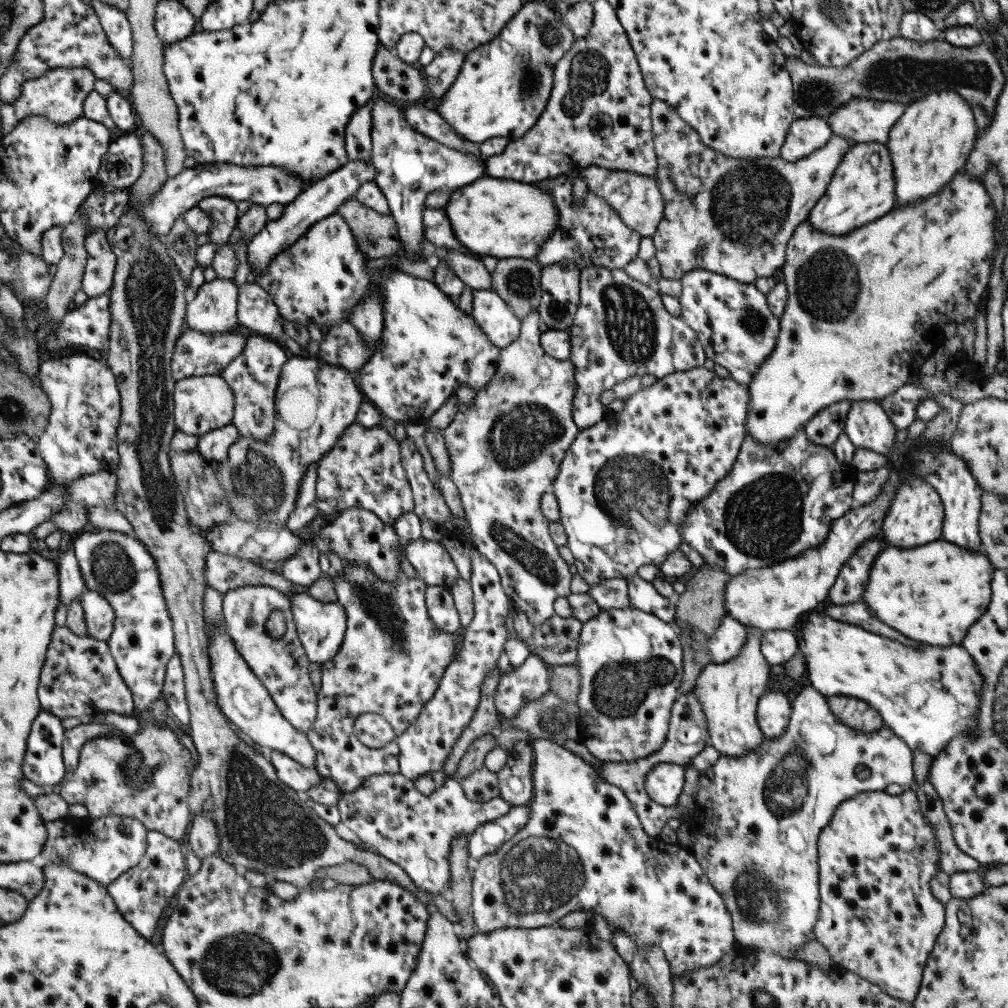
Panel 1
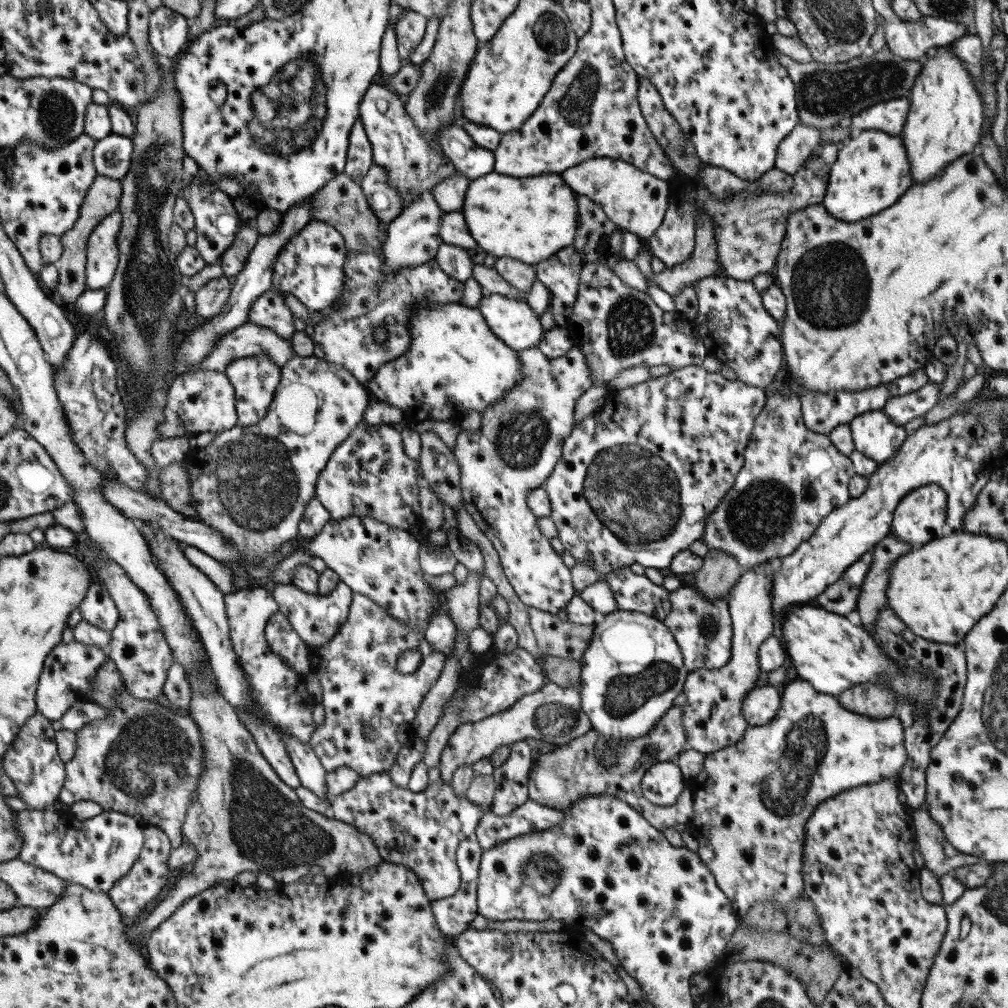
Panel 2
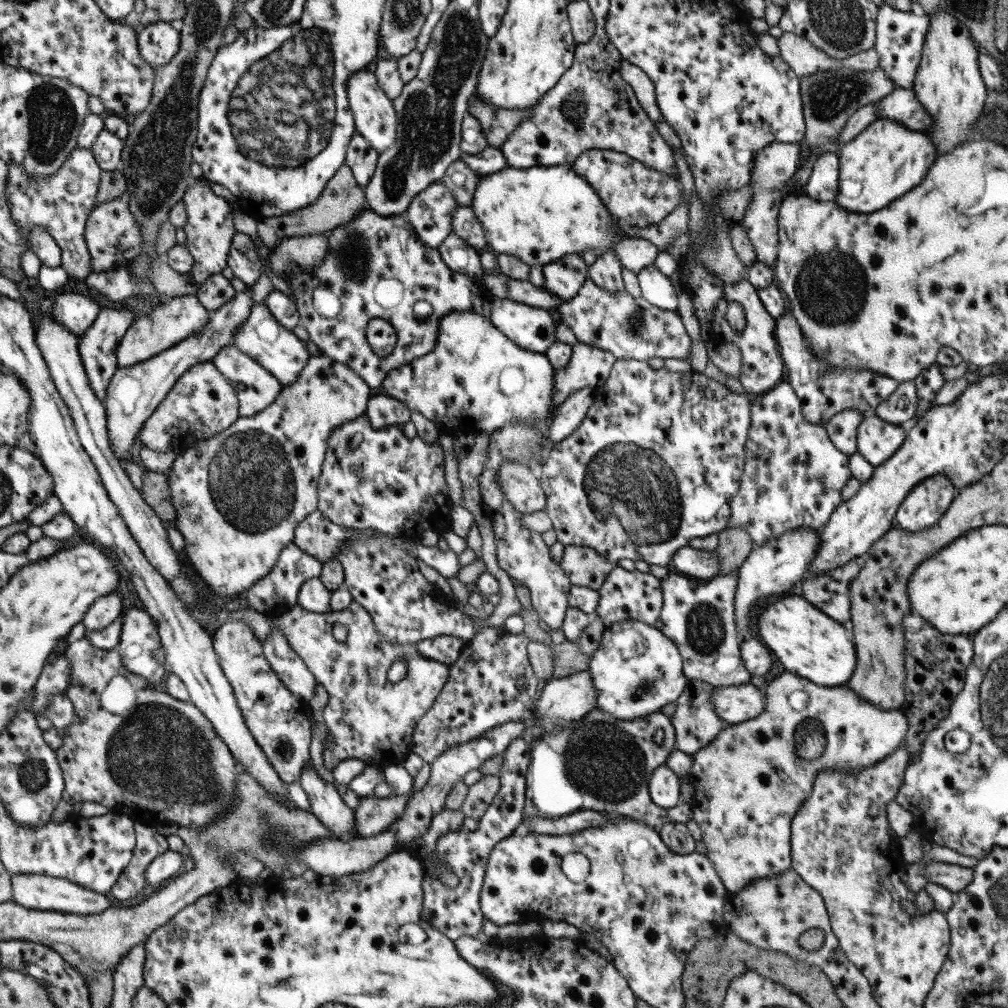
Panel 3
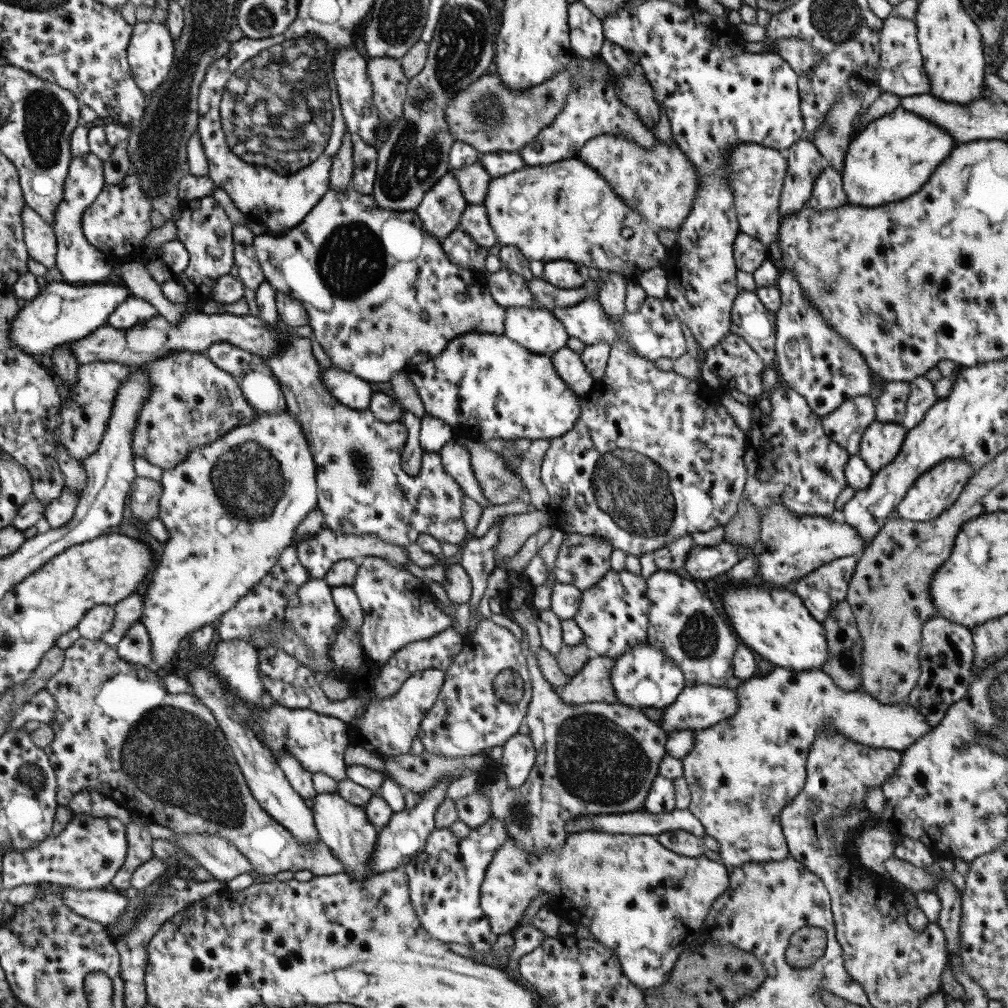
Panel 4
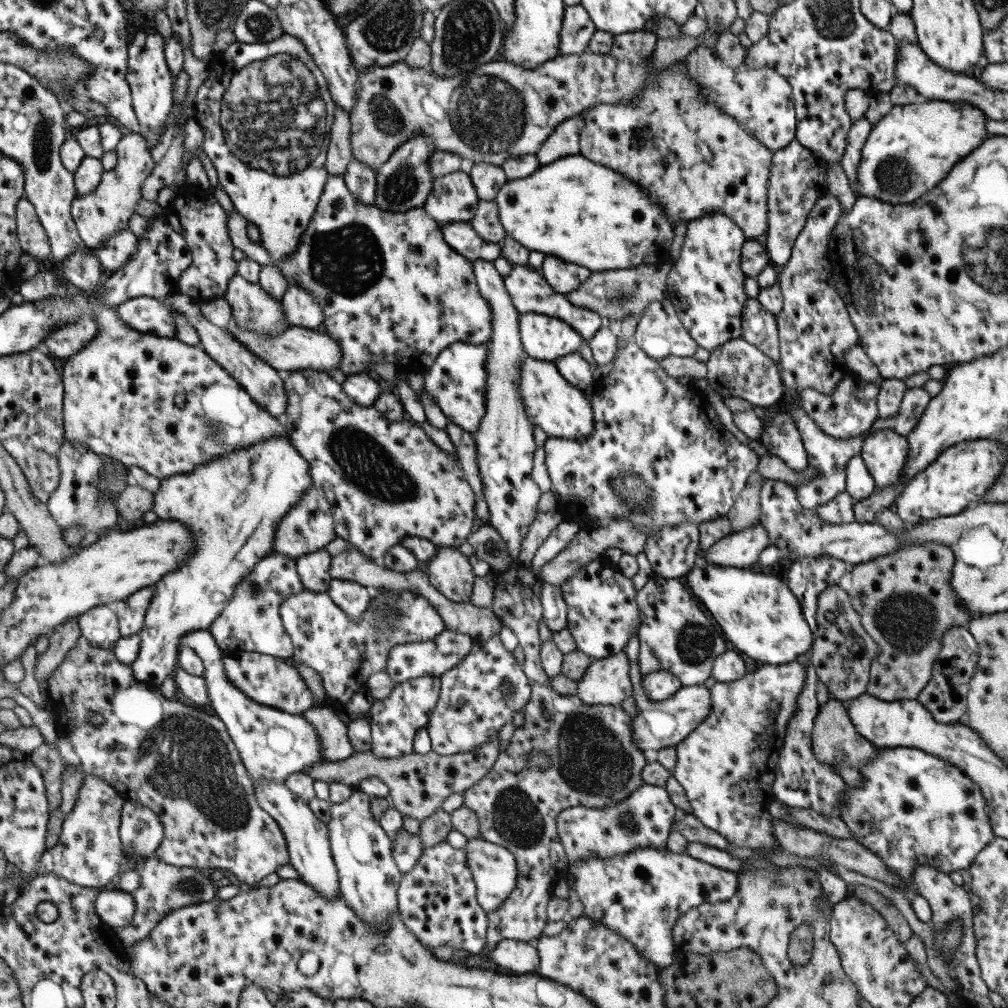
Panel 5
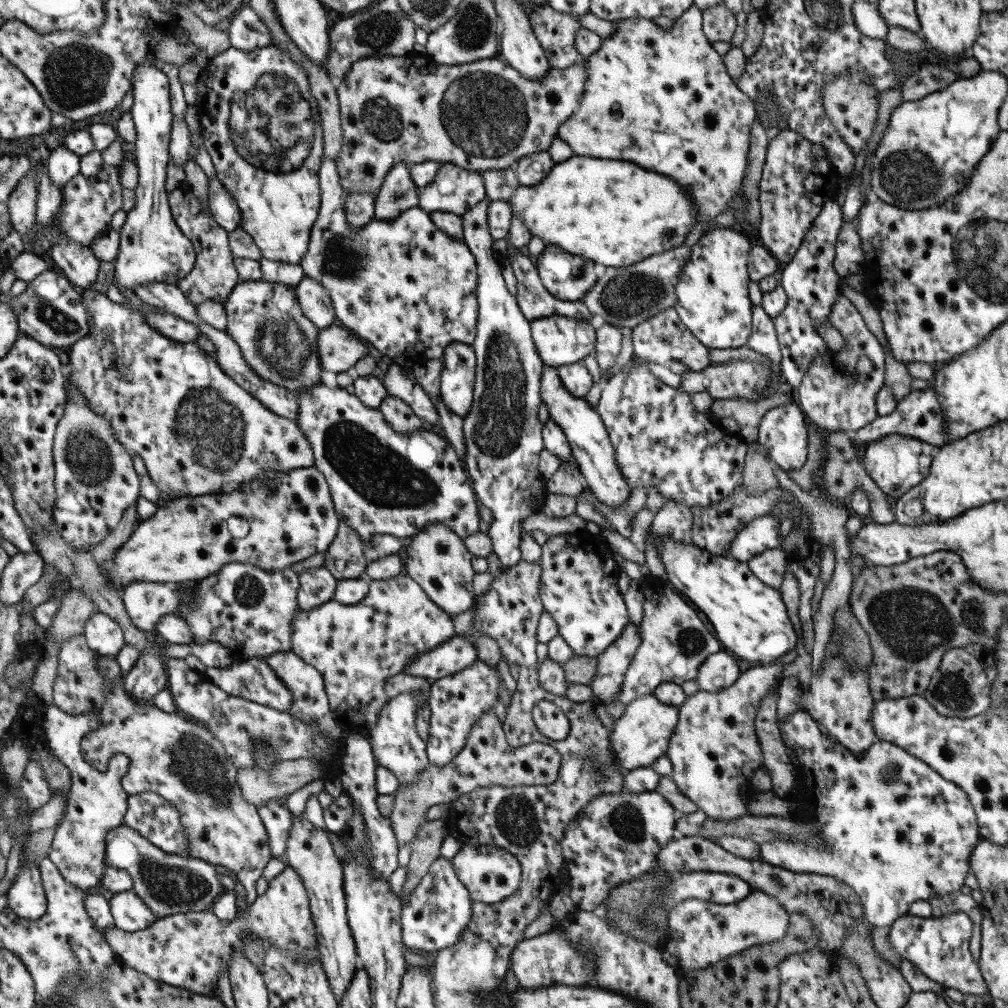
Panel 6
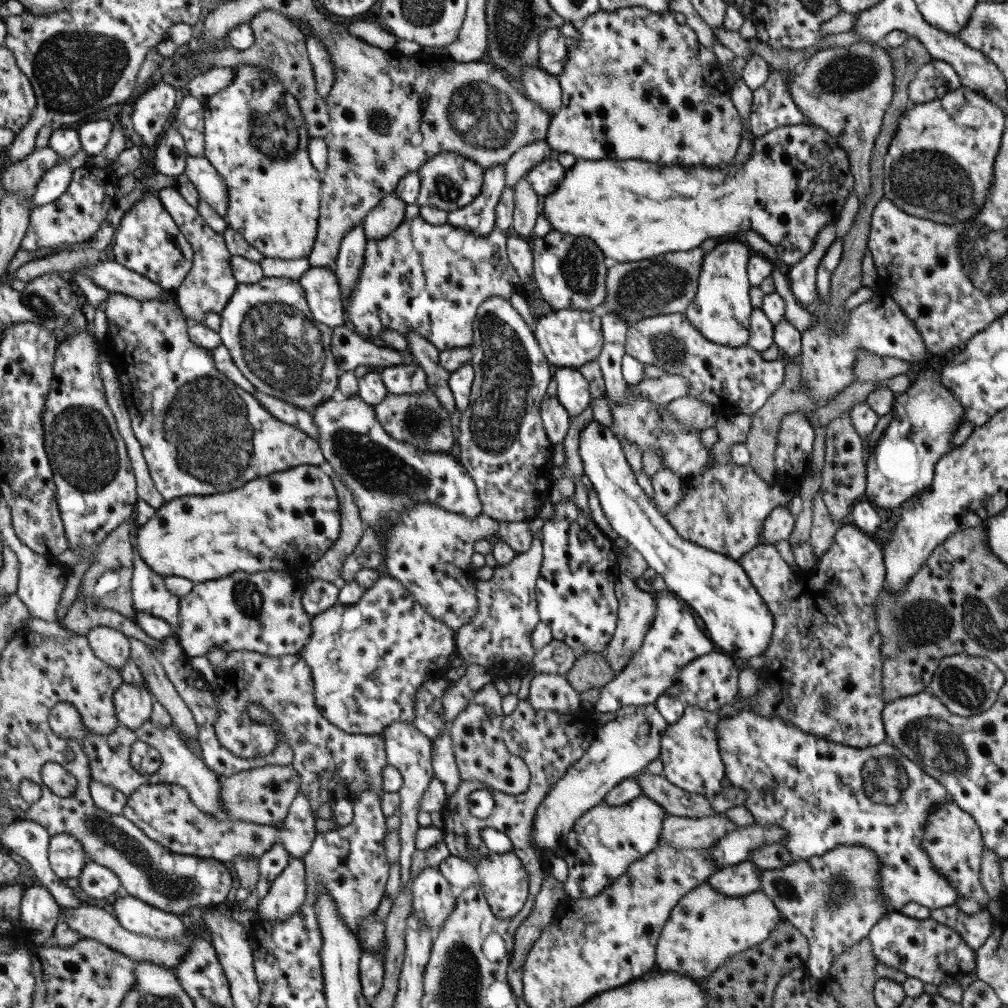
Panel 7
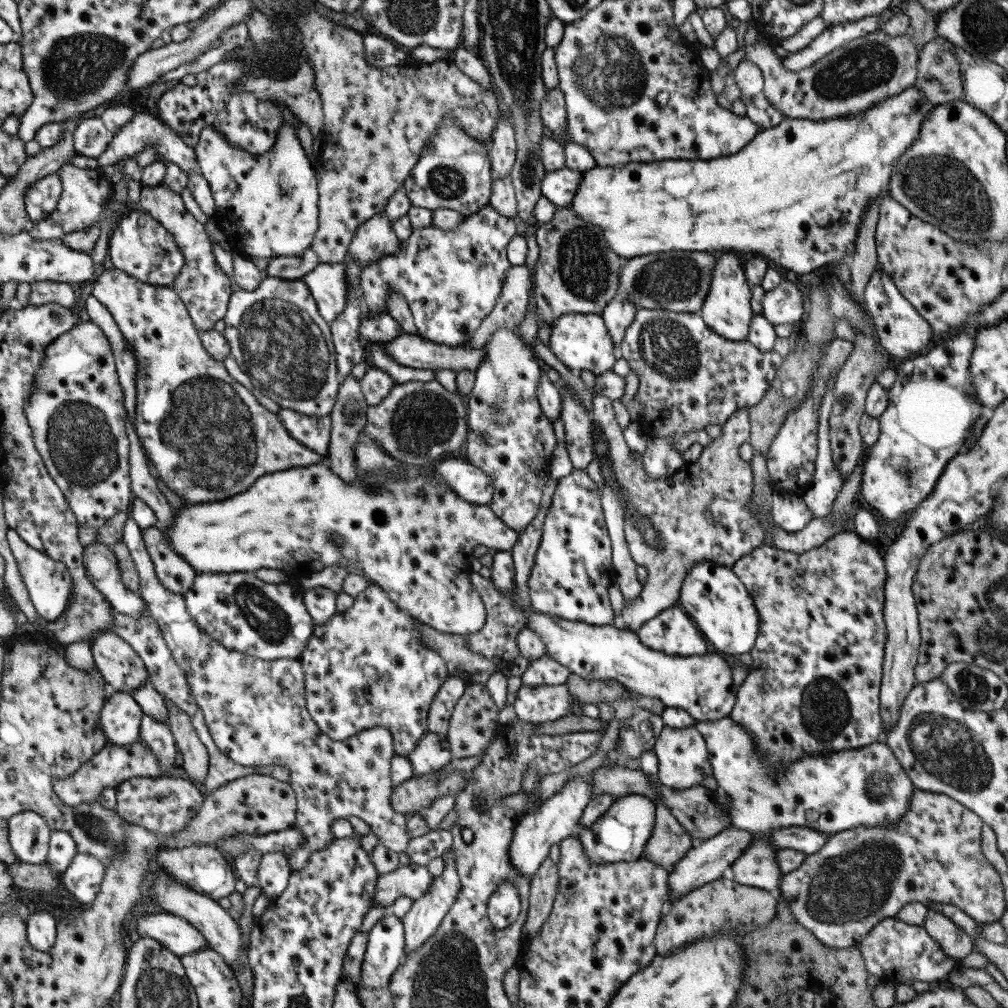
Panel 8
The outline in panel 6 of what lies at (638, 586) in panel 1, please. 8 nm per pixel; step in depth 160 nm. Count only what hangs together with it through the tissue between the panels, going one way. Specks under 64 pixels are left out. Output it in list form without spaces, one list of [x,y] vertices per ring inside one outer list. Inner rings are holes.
[[[582,529],[574,533],[548,536],[540,546],[540,553],[539,599],[542,611],[546,611],[555,620],[559,637],[569,646],[572,655],[596,658],[619,637],[629,623],[622,594],[617,586],[622,572],[614,561],[613,552],[602,538]]]

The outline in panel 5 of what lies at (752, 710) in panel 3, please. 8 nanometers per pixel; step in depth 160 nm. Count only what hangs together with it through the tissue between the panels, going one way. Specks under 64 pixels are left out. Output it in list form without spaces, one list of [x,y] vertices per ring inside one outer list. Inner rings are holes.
[[[637,635],[632,636],[624,650],[629,662],[629,681],[631,682],[631,696],[637,707],[637,714],[633,716],[631,723],[631,740],[639,750],[661,750],[661,747],[674,746],[681,742],[689,732],[691,732],[711,710],[710,696],[708,689],[704,686],[681,686],[673,696],[662,701],[652,701],[646,697],[641,684],[641,674],[637,664],[639,656],[639,640]]]

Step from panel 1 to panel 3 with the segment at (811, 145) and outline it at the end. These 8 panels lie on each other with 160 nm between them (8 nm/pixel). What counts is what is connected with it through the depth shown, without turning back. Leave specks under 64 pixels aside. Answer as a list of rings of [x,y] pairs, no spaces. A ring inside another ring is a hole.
[[[800,142],[771,143],[755,154],[753,172],[748,185],[752,190],[748,205],[744,210],[742,220],[738,224],[743,228],[745,235],[752,244],[756,254],[756,261],[771,266],[775,260],[778,237],[776,214],[780,202],[784,199],[780,188],[795,174],[799,165]]]

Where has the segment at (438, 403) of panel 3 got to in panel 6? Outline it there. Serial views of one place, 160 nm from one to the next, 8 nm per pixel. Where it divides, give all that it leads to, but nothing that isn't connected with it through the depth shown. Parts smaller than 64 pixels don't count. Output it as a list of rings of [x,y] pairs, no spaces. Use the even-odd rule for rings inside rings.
[[[451,343],[443,349],[443,368],[439,375],[440,397],[452,413],[461,418],[469,410],[472,399],[472,388],[475,378],[475,355],[471,345]],[[543,366],[540,377],[540,399],[547,407],[549,420],[563,431],[572,458],[578,465],[582,478],[586,481],[586,489],[605,506],[620,506],[630,497],[630,486],[620,473],[608,432],[601,422],[595,408],[587,404],[583,398],[575,398],[563,388],[562,382],[553,367]]]

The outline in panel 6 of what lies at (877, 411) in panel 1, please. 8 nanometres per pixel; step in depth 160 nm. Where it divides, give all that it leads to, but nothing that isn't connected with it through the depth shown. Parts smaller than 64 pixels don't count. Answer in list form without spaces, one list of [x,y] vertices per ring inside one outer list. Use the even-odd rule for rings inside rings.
[[[893,433],[868,442],[861,462],[869,478],[893,502],[927,476],[932,458],[931,446],[927,442]]]

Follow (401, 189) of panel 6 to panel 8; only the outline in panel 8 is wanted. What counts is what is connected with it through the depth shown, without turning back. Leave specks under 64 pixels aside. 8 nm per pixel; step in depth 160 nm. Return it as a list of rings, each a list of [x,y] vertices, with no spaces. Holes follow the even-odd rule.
[[[381,214],[372,216],[358,226],[346,254],[352,256],[362,268],[384,254],[395,254],[398,247],[399,240],[393,233],[390,219]]]

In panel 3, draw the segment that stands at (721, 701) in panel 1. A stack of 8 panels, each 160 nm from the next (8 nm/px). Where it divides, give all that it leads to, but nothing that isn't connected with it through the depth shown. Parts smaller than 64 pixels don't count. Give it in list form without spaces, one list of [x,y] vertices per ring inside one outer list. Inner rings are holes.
[[[795,529],[775,538],[774,541],[767,541],[765,545],[752,547],[737,569],[737,585],[733,596],[733,622],[743,642],[745,638],[751,640],[751,634],[756,631],[753,610],[759,608],[763,600],[771,600],[781,593],[787,594],[787,590],[795,582],[801,581],[819,547],[818,530],[814,532],[813,529]],[[688,680],[675,702],[675,712],[671,716],[671,726],[674,730],[674,748],[681,752],[695,754],[700,748],[707,746],[714,736],[725,726],[725,723],[715,716],[710,694],[717,688],[703,681]]]

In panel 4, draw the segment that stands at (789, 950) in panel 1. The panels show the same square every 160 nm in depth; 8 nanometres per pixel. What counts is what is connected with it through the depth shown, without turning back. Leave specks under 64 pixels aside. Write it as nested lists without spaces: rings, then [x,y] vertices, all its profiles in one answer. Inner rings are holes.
[[[773,667],[763,676],[744,679],[734,691],[739,707],[735,714],[697,730],[693,746],[680,758],[681,777],[690,794],[690,803],[686,809],[699,820],[705,834],[718,842],[717,854],[727,871],[746,862],[780,861],[788,857],[778,814],[804,785],[807,753],[817,733],[833,727],[838,735],[857,745],[902,751],[932,729],[909,703],[901,701],[886,705],[863,691],[841,690],[819,669],[798,671]]]

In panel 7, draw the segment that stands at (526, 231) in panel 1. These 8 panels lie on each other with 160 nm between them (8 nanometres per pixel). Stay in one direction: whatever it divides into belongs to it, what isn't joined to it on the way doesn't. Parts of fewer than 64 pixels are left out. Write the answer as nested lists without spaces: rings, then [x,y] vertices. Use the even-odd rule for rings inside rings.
[[[816,125],[781,126],[767,132],[767,134],[763,134],[763,136],[754,137],[752,143],[749,158],[743,164],[736,166],[731,163],[729,166],[725,166],[723,170],[707,170],[703,166],[684,169],[683,166],[659,166],[659,164],[639,160],[633,162],[631,160],[584,160],[576,158],[575,164],[564,170],[563,180],[556,186],[556,189],[552,190],[551,194],[540,197],[539,213],[543,213],[547,217],[551,230],[555,230],[559,234],[565,234],[565,236],[589,238],[603,253],[604,258],[613,258],[618,263],[635,262],[641,259],[655,258],[663,253],[691,250],[699,247],[703,240],[709,238],[725,240],[725,236],[727,236],[727,240],[742,240],[744,232],[753,231],[775,249],[779,259],[786,264],[793,265],[812,249],[813,243],[815,243],[815,239],[817,239],[817,235],[819,235],[819,231],[823,229],[823,226],[828,222],[835,222],[837,212],[841,210],[841,206],[845,204],[849,192],[854,188],[854,179],[849,170],[849,160],[845,156],[846,152],[835,142],[835,138],[831,138],[821,127]]]

